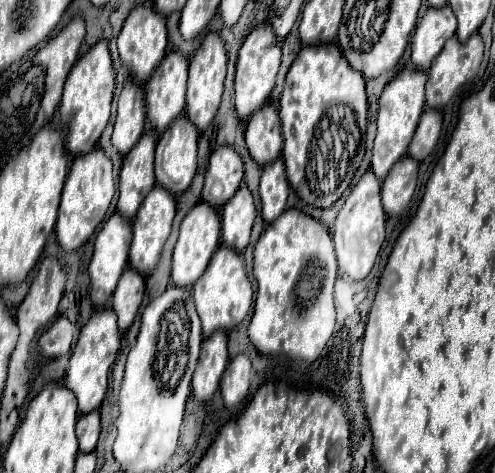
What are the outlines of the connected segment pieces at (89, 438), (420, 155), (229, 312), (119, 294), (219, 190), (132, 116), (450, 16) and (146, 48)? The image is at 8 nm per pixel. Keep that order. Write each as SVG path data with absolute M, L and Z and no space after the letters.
M99 410L79 416L77 420L77 438L81 452L93 452L99 438Z
M427 108L417 124L415 136L409 144L409 156L415 160L423 160L435 148L441 134L441 112Z
M221 244L213 254L213 258L209 260L209 266L203 272L203 276L195 282L193 300L195 300L197 314L201 318L205 338L211 336L211 332L215 330L231 330L237 324L241 324L241 320L247 316L253 302L253 288L245 274L243 256L233 248Z
M125 268L119 278L119 284L113 292L113 298L111 298L113 310L119 316L121 332L125 332L133 324L133 318L143 300L143 292L145 292L145 278L139 272L135 272L133 268Z
M219 146L209 156L203 200L213 208L221 208L237 192L241 180L243 180L241 156L231 146Z
M133 80L125 82L121 96L119 96L119 108L113 128L113 146L119 154L127 154L145 128L145 94Z
M449 6L429 8L415 28L411 40L411 62L421 70L429 70L431 60L441 52L443 44L455 34L455 30L457 20Z
M151 2L139 4L135 6L123 28L121 34L117 38L117 46L119 46L119 56L121 62L129 68L129 72L133 74L133 78L141 84L145 84L149 80L149 74L157 68L159 60L165 56L165 48L167 48L167 30L165 30L165 16L159 16L159 12L155 12Z

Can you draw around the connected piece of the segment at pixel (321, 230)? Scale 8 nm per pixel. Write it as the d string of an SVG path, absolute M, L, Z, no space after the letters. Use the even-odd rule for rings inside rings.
M297 208L285 210L283 216L279 216L279 220L271 222L265 228L265 232L255 244L253 274L257 280L257 296L255 296L255 312L249 324L251 344L261 354L267 356L285 352L289 358L305 362L317 360L335 326L335 308L333 308L335 272L337 260L329 228ZM309 262L323 268L323 284L319 290L319 300L311 300L311 304L303 310L297 306L295 288Z

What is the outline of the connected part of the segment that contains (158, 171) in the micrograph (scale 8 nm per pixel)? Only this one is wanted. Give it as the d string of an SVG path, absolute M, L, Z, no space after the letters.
M181 114L157 142L155 178L171 194L185 192L197 172L197 138L195 124Z

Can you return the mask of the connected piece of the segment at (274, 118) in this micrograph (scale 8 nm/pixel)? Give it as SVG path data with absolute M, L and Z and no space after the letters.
M265 104L263 108L259 108L249 116L245 142L247 142L249 154L259 166L269 164L281 154L283 136L281 136L281 120L275 106Z

